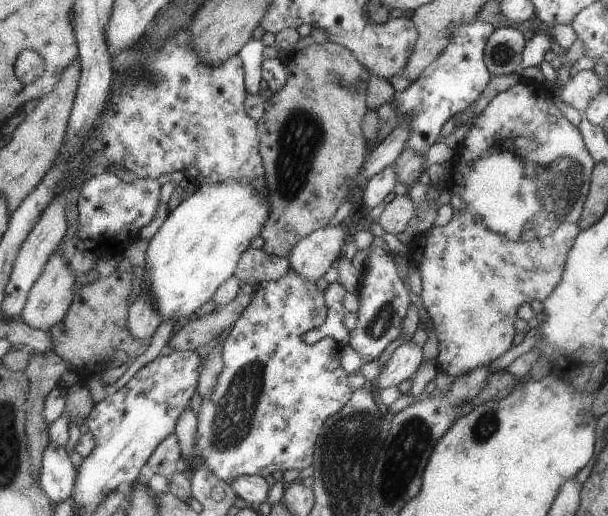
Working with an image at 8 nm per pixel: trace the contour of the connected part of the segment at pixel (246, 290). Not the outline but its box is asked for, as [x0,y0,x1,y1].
[167,284,254,350]

